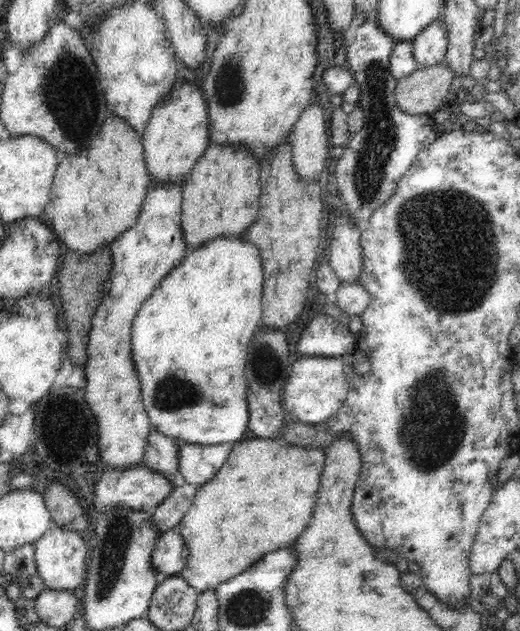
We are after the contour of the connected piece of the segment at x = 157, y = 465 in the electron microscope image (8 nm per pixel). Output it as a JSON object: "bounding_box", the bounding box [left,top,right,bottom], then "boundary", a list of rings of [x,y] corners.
{"bounding_box":[142,428,179,481],"boundary":[[[150,428],[142,464],[155,470],[156,474],[163,474],[168,481],[174,481],[179,471],[179,446],[178,440]]]}

